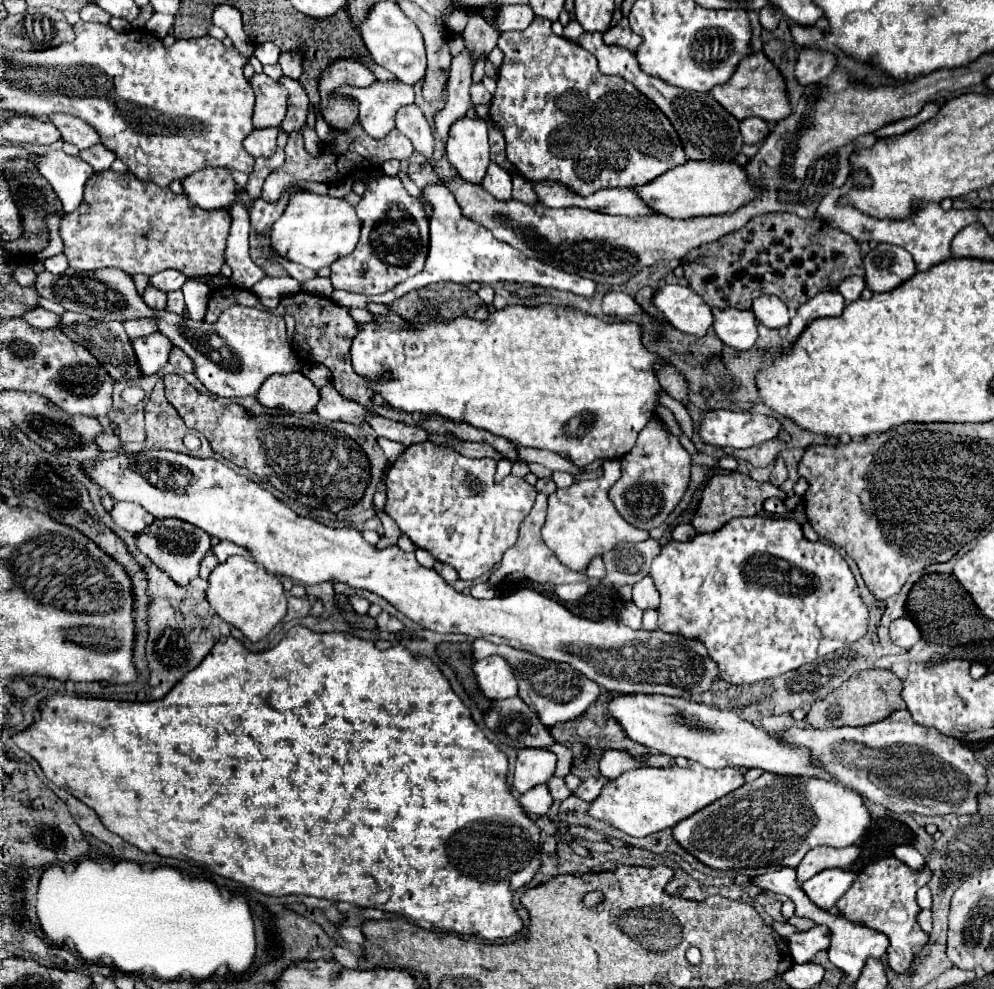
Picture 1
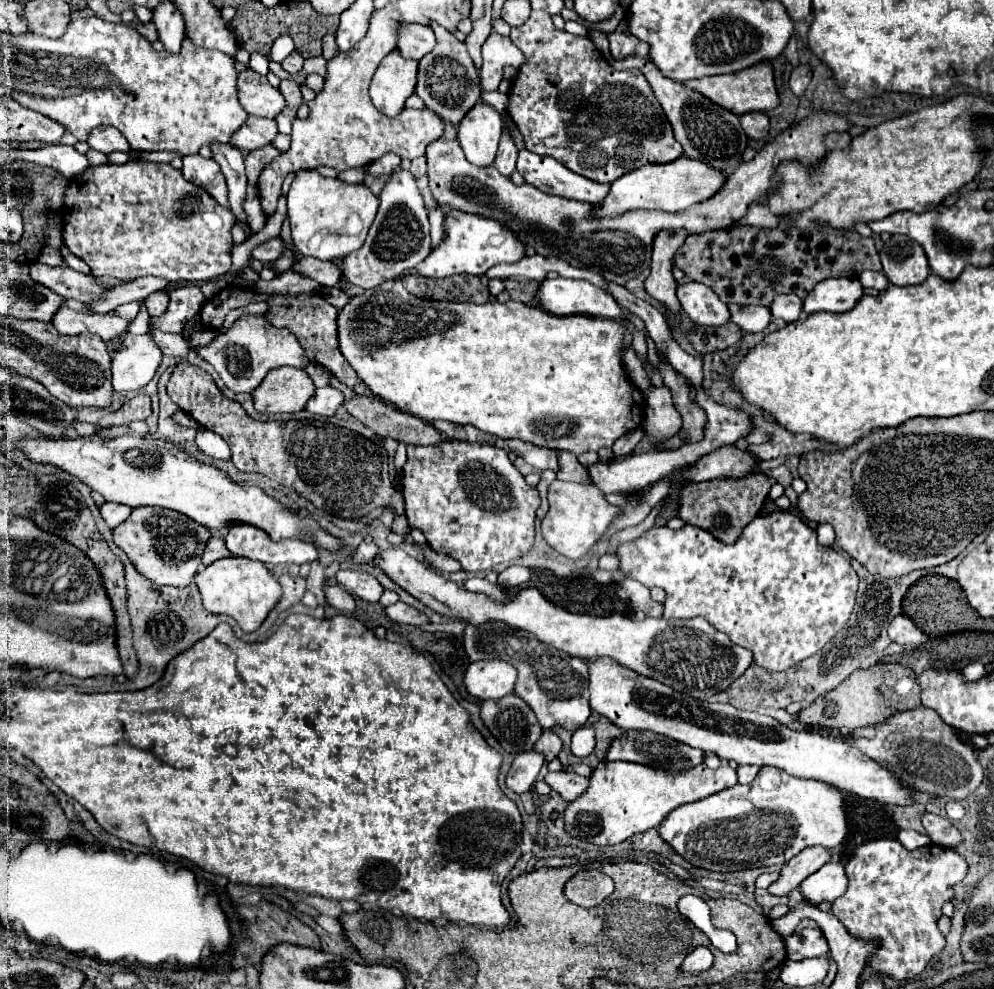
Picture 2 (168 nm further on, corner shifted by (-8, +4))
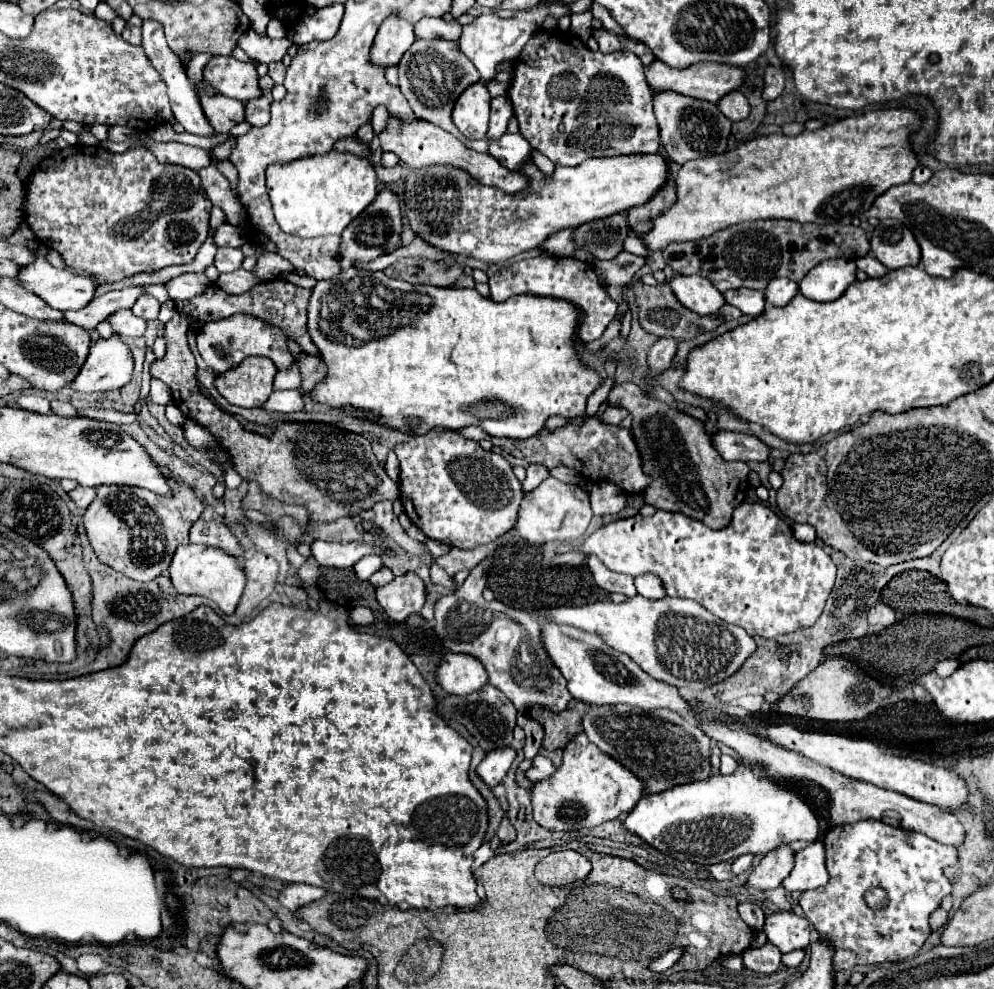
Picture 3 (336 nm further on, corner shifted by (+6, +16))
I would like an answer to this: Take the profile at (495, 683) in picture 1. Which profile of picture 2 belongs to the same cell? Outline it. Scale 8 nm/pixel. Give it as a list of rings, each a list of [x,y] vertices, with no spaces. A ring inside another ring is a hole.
[[[504,660],[472,662],[464,674],[464,684],[478,700],[500,700],[514,692],[516,668]]]

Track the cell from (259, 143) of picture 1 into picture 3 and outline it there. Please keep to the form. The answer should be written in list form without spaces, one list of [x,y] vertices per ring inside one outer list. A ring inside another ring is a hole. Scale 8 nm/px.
[[[200,90],[198,94],[200,94],[202,112],[206,112],[206,120],[210,120],[210,126],[216,132],[228,132],[232,126],[244,120],[244,102],[222,94],[208,96],[208,94],[202,94]]]

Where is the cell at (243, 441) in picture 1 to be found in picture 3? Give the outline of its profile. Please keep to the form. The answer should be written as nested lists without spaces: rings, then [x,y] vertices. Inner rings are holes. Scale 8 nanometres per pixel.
[[[180,312],[166,324],[166,356],[154,360],[150,374],[160,378],[172,392],[172,402],[184,412],[186,418],[212,432],[224,452],[230,454],[238,474],[244,480],[256,480],[262,494],[280,500],[284,504],[304,506],[308,510],[310,526],[320,522],[332,522],[342,516],[356,516],[364,508],[372,508],[380,500],[396,500],[398,486],[380,466],[372,454],[370,442],[364,436],[340,430],[328,424],[280,424],[274,436],[260,436],[246,432],[240,422],[214,406],[198,386],[194,354],[188,348],[186,332],[190,320]]]

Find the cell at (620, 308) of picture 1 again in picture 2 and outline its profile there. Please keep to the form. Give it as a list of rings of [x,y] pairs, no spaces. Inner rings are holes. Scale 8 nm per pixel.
[[[554,278],[542,280],[536,292],[544,310],[560,316],[588,314],[602,318],[620,318],[622,310],[616,300],[598,286],[582,280]]]

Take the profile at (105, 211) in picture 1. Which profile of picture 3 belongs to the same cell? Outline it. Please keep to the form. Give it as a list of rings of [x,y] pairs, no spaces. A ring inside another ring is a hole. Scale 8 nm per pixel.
[[[78,144],[78,146],[70,146],[70,148],[60,150],[50,158],[44,158],[32,170],[30,178],[24,184],[24,204],[22,204],[24,216],[22,218],[26,220],[26,224],[30,226],[30,230],[34,232],[34,236],[42,244],[46,244],[48,248],[52,248],[52,250],[56,250],[60,254],[66,268],[86,272],[86,274],[92,276],[92,280],[98,286],[104,286],[104,284],[114,284],[114,282],[120,282],[124,278],[130,278],[130,276],[134,276],[138,272],[156,272],[156,270],[162,270],[162,268],[172,266],[172,264],[192,262],[198,248],[202,246],[202,242],[206,240],[206,236],[210,232],[210,226],[208,226],[210,208],[212,208],[212,202],[210,202],[210,198],[206,196],[206,192],[204,192],[204,188],[200,184],[200,176],[198,176],[198,172],[194,172],[190,168],[182,168],[178,164],[158,164],[154,154],[148,152],[146,148],[132,148],[132,150],[124,152],[124,154],[114,154],[114,152],[104,150],[102,146],[80,146]]]

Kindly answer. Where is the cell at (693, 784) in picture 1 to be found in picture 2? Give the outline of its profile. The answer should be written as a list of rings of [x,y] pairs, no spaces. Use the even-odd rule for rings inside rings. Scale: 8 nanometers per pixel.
[[[604,760],[598,764],[596,772],[592,772],[588,792],[568,804],[564,812],[566,830],[570,836],[594,844],[618,844],[634,834],[658,828],[664,816],[668,816],[668,812],[672,812],[680,804],[698,802],[736,784],[738,774],[728,762],[722,762],[722,766],[716,770],[700,764],[684,772],[666,772],[658,768],[648,768],[644,764]]]

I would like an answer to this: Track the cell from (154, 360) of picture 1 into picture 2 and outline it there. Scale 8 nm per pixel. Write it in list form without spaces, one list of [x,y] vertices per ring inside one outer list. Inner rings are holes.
[[[124,334],[122,346],[112,354],[112,386],[116,392],[130,392],[146,386],[162,362],[152,334]]]

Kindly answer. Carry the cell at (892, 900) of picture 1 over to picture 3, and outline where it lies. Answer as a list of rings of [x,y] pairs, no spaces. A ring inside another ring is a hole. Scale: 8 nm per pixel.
[[[862,820],[836,826],[824,836],[824,848],[830,880],[824,888],[802,892],[798,904],[806,912],[812,926],[818,930],[822,942],[834,950],[834,970],[840,972],[854,966],[878,966],[882,962],[898,962],[914,956],[930,936],[928,916],[952,890],[950,880],[944,876],[944,868],[958,862],[958,850],[954,846],[938,844],[920,832],[894,828],[880,820]],[[876,886],[886,888],[888,892],[888,906],[882,910],[872,910],[864,902],[864,892]]]

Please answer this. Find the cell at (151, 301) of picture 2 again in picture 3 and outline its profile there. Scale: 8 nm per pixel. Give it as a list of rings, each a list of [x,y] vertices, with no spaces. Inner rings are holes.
[[[150,294],[138,298],[138,302],[132,306],[132,312],[138,318],[144,318],[144,320],[156,320],[158,318],[158,310],[160,310],[160,302]]]

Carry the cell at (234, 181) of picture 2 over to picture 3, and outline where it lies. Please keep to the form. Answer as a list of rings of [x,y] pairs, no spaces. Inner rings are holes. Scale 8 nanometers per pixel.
[[[146,20],[144,26],[142,26],[142,48],[146,52],[146,56],[150,58],[152,66],[158,70],[158,74],[162,76],[166,88],[168,88],[168,98],[170,98],[170,108],[174,112],[174,118],[186,128],[186,132],[190,134],[200,134],[200,136],[208,136],[212,134],[214,130],[210,128],[204,112],[202,112],[202,106],[200,106],[200,100],[198,100],[198,94],[196,94],[196,88],[188,82],[186,78],[186,68],[184,64],[180,62],[178,56],[174,56],[174,52],[170,52],[168,44],[166,44],[166,38],[164,38],[164,28],[162,24],[154,24],[152,20]]]

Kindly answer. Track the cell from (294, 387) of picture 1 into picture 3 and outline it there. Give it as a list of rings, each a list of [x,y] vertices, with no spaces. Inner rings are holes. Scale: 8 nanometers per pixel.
[[[252,356],[246,358],[236,368],[230,368],[216,376],[216,390],[230,404],[242,408],[256,408],[266,402],[272,394],[272,380],[276,376],[276,366],[270,358]]]

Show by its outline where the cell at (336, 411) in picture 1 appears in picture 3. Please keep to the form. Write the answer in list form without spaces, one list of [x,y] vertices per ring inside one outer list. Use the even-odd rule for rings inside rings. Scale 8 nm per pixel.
[[[282,390],[282,392],[272,392],[270,398],[266,400],[266,404],[262,404],[262,410],[268,414],[274,412],[298,412],[304,406],[304,392],[302,390]]]

